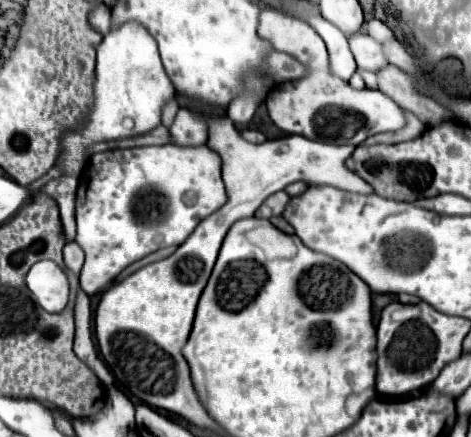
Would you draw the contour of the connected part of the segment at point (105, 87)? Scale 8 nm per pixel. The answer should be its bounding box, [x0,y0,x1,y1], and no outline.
[57,22,175,176]

